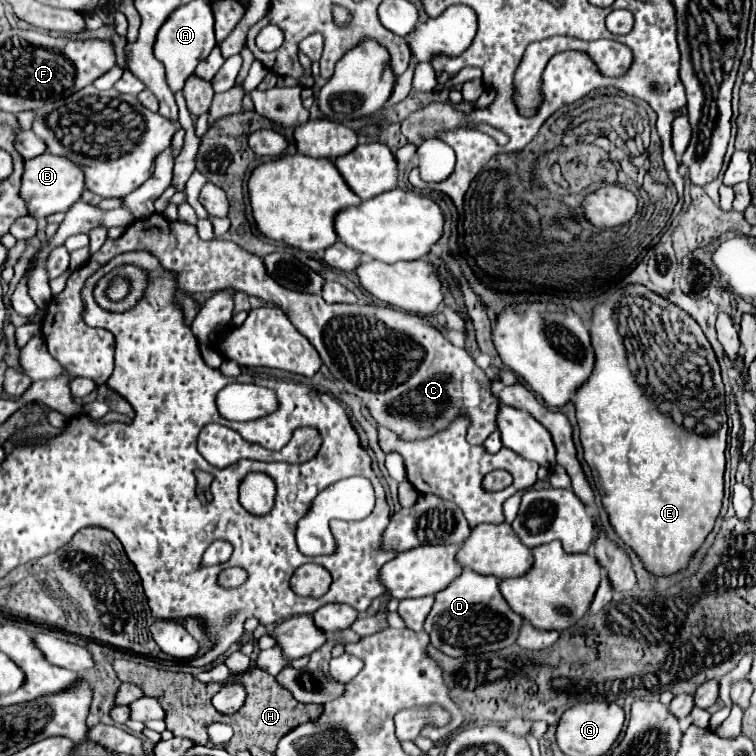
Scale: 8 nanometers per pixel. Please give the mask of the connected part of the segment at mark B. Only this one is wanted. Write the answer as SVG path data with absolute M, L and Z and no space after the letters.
M44 152L32 160L24 160L24 176L20 184L20 196L28 204L28 214L32 218L46 218L54 212L68 212L70 206L80 200L84 190L84 174L64 156L54 156Z

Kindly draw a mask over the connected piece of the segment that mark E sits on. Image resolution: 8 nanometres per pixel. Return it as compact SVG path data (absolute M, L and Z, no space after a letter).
M622 294L610 296L592 314L592 346L596 352L596 366L588 382L576 392L576 418L580 426L580 442L584 448L584 458L592 470L592 476L598 478L604 496L602 504L608 514L608 520L624 542L630 546L636 556L642 560L644 568L654 576L670 576L688 568L692 556L704 544L706 536L714 530L714 524L720 516L722 498L724 498L724 473L726 467L726 428L724 420L720 428L710 436L700 436L688 432L664 416L656 404L644 394L640 384L636 384L624 348L620 332L616 328L614 308Z

